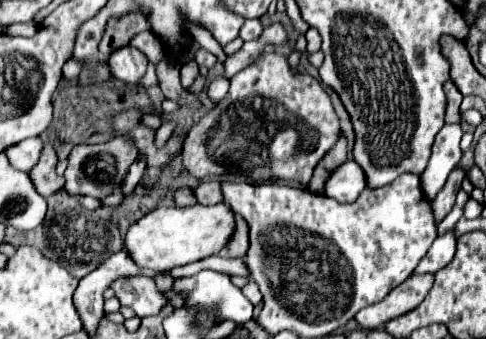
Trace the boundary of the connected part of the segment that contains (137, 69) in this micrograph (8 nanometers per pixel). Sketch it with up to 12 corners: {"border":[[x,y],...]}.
{"border":[[126,46],[110,56],[114,78],[138,86],[148,58]]}

